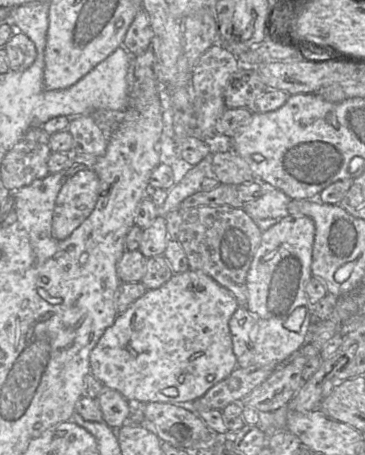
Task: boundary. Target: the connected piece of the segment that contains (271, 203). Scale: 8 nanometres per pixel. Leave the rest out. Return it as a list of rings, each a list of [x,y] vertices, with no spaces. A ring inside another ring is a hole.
[[[262,184],[264,185],[264,194],[257,200],[244,203],[244,211],[252,219],[283,218],[289,215],[288,204],[291,199],[272,185]]]

